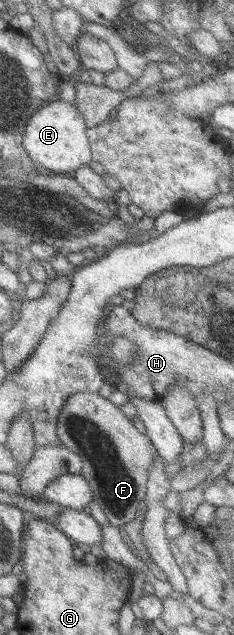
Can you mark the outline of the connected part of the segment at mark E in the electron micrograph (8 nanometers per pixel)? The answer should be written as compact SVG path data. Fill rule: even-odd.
M59 97L39 108L28 119L22 146L34 163L38 162L57 175L71 175L92 161L86 125L76 105Z

